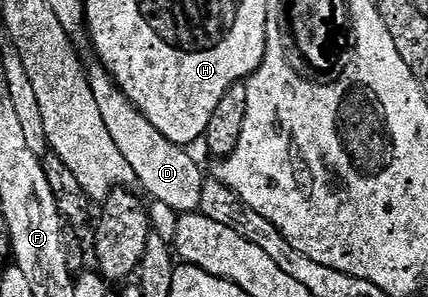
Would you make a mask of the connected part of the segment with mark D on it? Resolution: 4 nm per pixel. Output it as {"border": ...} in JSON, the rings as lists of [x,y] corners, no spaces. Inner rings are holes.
{"border":[[[102,65],[92,66],[89,71],[93,97],[97,97],[97,109],[101,109],[101,117],[109,134],[117,144],[117,149],[129,161],[129,169],[133,169],[138,186],[144,187],[159,203],[164,203],[174,213],[198,212],[201,205],[201,189],[205,172],[195,164],[190,150],[178,147],[169,137],[157,133],[153,125],[125,97],[119,84],[111,78],[107,68]]]}

